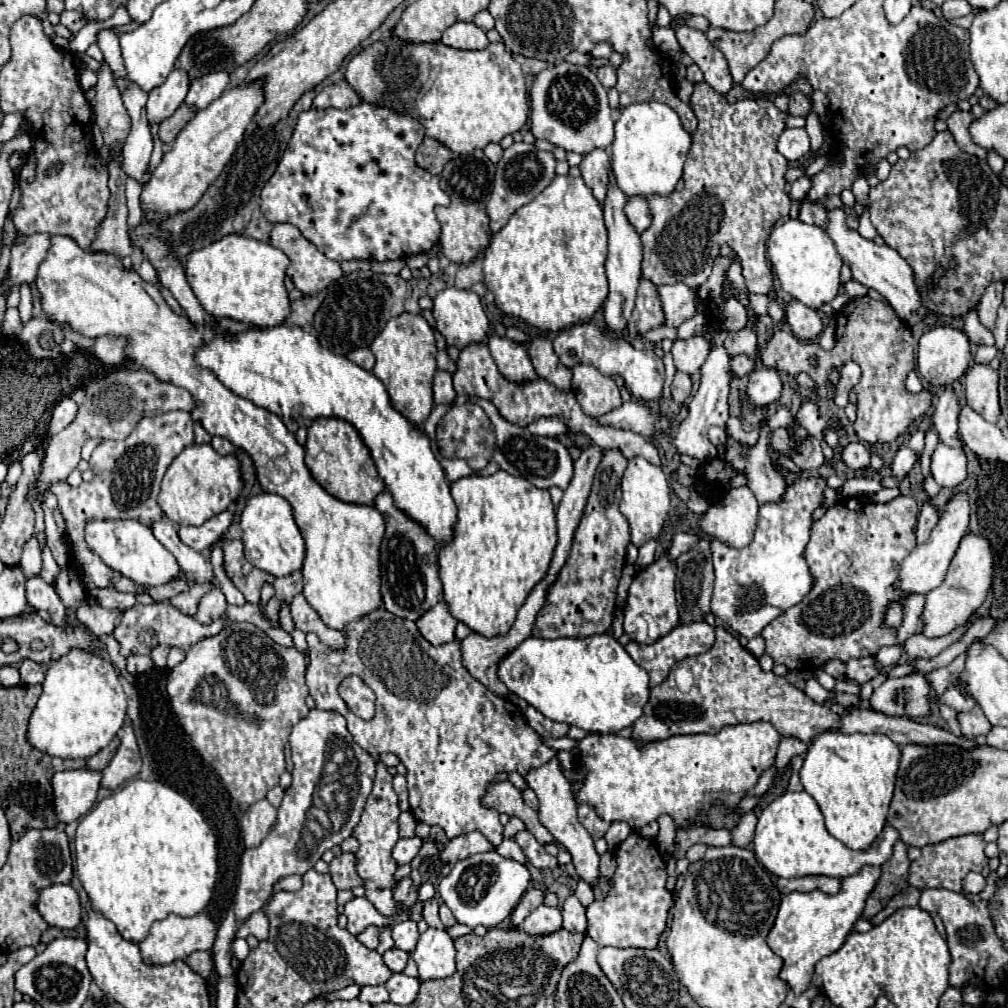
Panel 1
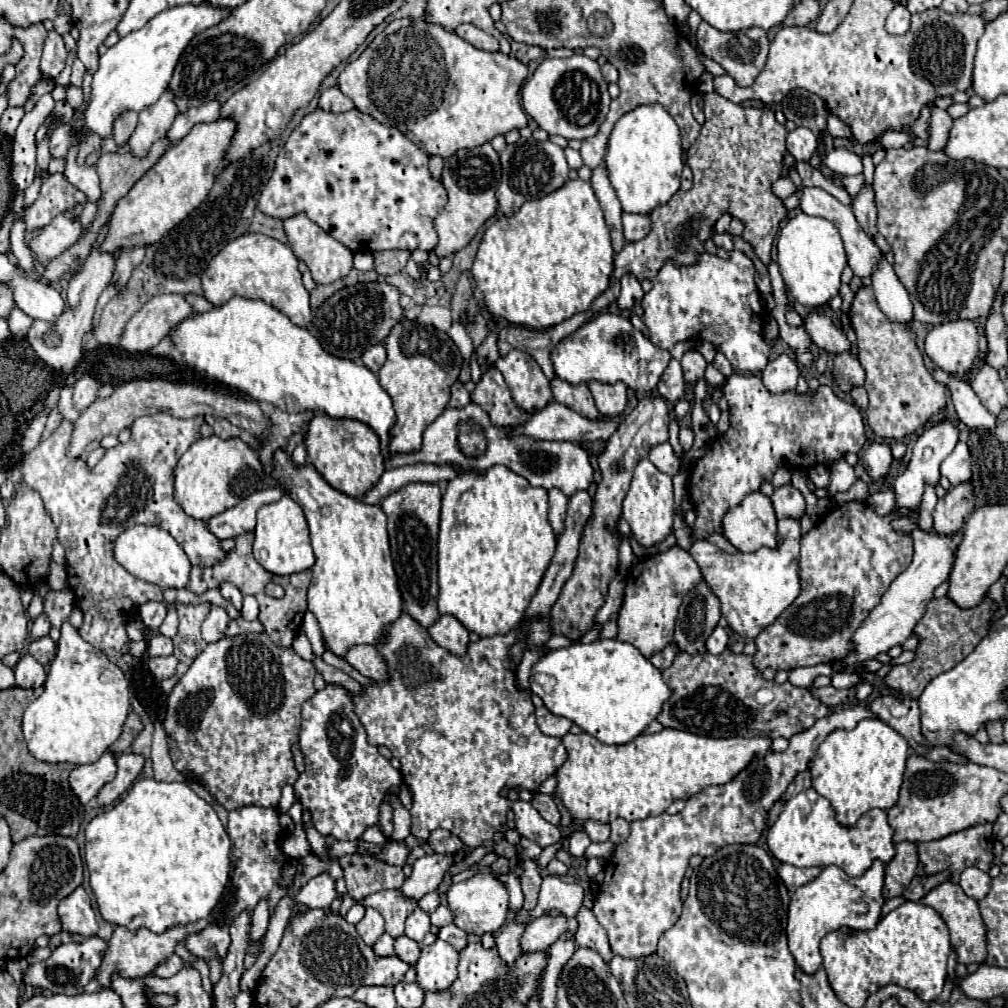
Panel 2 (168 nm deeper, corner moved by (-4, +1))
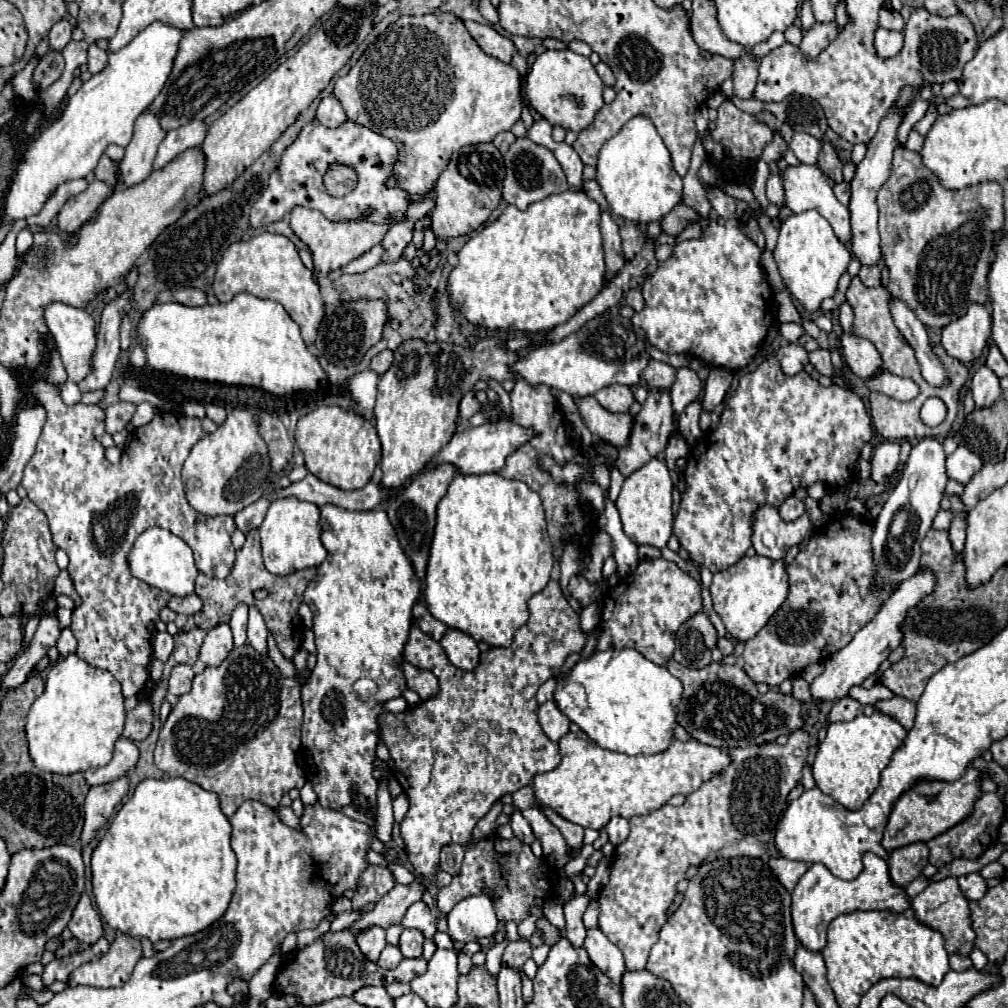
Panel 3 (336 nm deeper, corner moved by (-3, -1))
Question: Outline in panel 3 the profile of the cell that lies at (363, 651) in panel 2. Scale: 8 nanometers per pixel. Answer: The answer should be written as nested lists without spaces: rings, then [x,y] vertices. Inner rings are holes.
[[[400,661],[400,669],[404,671],[406,687],[416,691],[420,695],[420,699],[430,699],[430,697],[434,697],[438,693],[438,681],[430,671],[416,669],[414,665],[410,665],[406,661],[404,663]]]

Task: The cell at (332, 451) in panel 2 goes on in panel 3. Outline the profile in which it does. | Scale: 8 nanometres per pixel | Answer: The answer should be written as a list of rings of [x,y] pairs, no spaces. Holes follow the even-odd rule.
[[[318,407],[304,415],[296,427],[296,443],[304,453],[306,467],[318,479],[338,489],[364,487],[380,463],[380,439],[376,427],[354,411],[340,407]]]

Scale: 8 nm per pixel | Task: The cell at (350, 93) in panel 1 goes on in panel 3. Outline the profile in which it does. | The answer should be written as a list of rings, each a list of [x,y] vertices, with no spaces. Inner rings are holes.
[[[326,95],[316,109],[316,119],[326,127],[338,127],[346,121],[346,115],[340,101],[334,95]]]

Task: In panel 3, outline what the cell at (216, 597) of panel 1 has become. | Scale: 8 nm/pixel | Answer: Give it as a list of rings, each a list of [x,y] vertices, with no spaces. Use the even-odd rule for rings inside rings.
[[[220,623],[212,629],[208,629],[202,649],[200,649],[200,661],[204,665],[220,665],[224,657],[232,651],[232,633],[228,623]]]

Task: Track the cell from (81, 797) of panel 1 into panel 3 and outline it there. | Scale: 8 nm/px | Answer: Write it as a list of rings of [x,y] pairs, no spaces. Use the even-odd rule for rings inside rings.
[[[120,737],[116,741],[116,749],[114,749],[114,755],[108,765],[84,771],[86,783],[88,783],[88,787],[94,787],[94,785],[116,781],[118,777],[126,775],[136,765],[136,761],[138,761],[138,747],[134,745],[134,741]]]

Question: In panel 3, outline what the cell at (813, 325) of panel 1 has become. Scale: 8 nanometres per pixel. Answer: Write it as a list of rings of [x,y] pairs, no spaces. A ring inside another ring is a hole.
[[[842,335],[842,359],[850,367],[856,377],[872,377],[880,371],[880,353],[868,339],[860,339],[856,335]]]

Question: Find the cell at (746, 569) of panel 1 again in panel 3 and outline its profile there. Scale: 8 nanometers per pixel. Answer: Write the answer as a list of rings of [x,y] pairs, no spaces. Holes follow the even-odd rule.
[[[742,557],[732,567],[714,573],[710,595],[714,601],[714,611],[724,621],[728,633],[738,641],[752,639],[768,619],[780,609],[788,597],[788,573],[786,561],[772,561],[768,557]]]

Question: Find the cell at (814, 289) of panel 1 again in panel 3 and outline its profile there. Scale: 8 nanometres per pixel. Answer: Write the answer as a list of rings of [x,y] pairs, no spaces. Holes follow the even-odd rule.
[[[818,211],[790,215],[780,225],[774,261],[778,265],[778,271],[788,287],[788,291],[810,313],[816,311],[826,297],[832,297],[836,293],[838,279],[846,271],[850,259],[852,259],[852,255],[850,255],[848,247],[838,241],[830,223]]]

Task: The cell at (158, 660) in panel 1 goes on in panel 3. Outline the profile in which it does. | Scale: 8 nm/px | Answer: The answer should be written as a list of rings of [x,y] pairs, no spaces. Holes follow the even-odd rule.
[[[156,633],[154,641],[152,641],[152,651],[154,651],[156,659],[166,661],[172,655],[172,651],[174,651],[172,635],[170,633]]]

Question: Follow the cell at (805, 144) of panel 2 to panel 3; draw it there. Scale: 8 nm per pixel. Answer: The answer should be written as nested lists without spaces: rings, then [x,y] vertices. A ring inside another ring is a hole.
[[[794,133],[792,141],[790,141],[790,149],[794,151],[794,155],[798,157],[800,163],[814,165],[822,147],[820,147],[820,141],[814,139],[812,135],[808,135],[808,133]]]

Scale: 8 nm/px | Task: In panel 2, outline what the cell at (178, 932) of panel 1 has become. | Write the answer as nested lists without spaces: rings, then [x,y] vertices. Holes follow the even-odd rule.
[[[179,925],[179,927],[173,927],[173,929],[167,929],[167,931],[161,933],[161,935],[155,935],[155,933],[151,933],[149,929],[145,929],[145,927],[137,929],[135,933],[131,933],[127,927],[115,927],[115,931],[113,931],[113,935],[111,935],[111,939],[109,939],[109,947],[107,947],[107,951],[105,951],[105,955],[103,955],[101,967],[97,969],[95,979],[97,979],[101,985],[109,987],[113,975],[121,975],[121,977],[127,977],[127,979],[145,977],[147,973],[153,971],[153,967],[155,967],[157,963],[165,961],[165,959],[173,953],[175,945],[177,945],[177,943],[183,943],[187,935],[189,935],[187,927],[181,927],[181,925]]]

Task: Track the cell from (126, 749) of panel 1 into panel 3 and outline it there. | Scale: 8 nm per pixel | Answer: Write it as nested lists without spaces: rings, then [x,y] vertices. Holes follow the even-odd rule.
[[[120,777],[112,783],[90,787],[90,793],[84,803],[84,831],[82,831],[82,845],[86,845],[92,835],[108,821],[108,817],[114,813],[116,805],[124,799],[128,793],[128,777]]]

